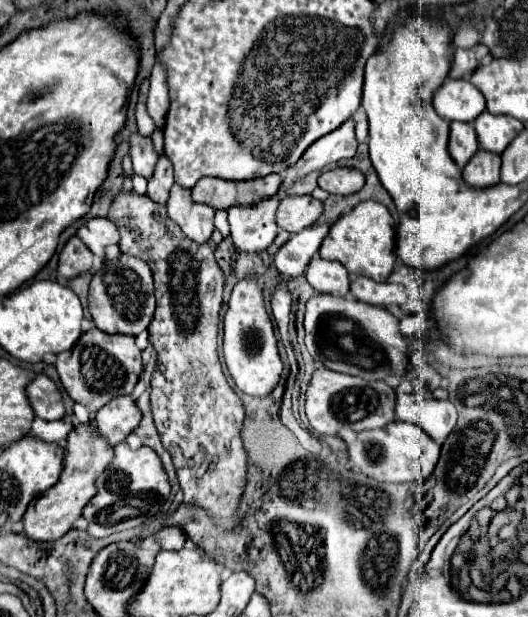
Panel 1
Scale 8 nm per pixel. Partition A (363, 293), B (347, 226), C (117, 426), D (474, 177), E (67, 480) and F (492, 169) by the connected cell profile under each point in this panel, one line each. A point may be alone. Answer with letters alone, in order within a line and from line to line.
A
B
C
D F
E

